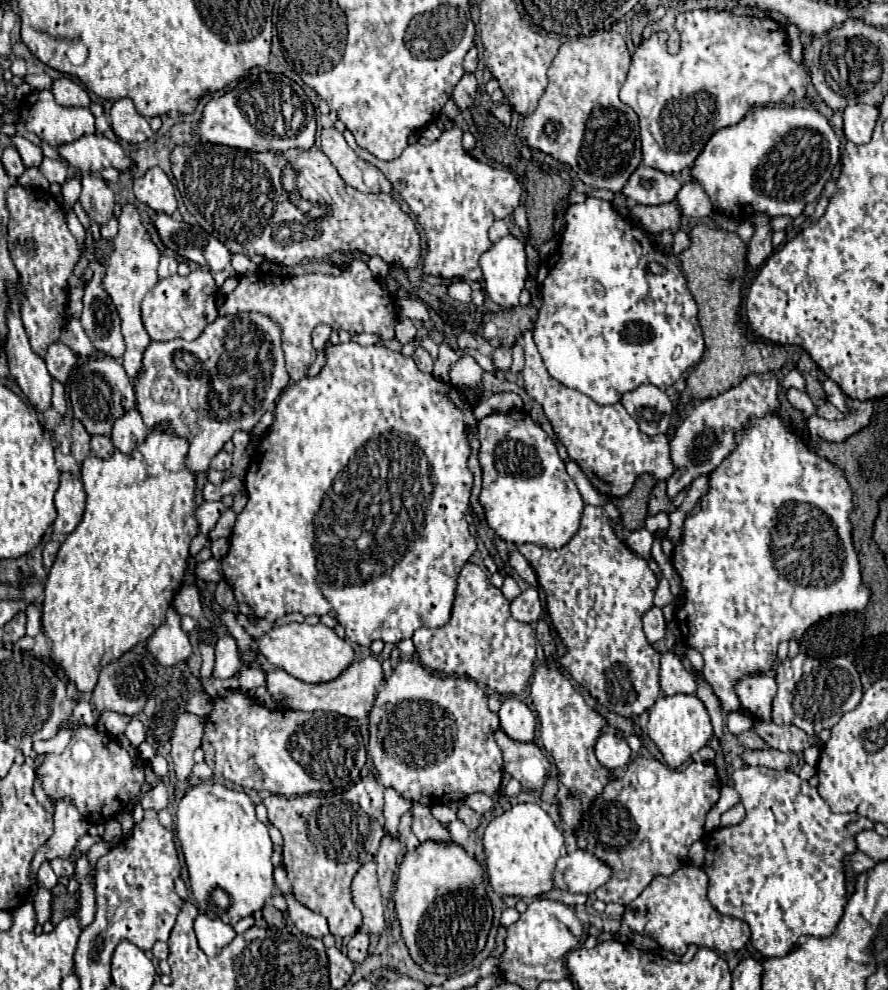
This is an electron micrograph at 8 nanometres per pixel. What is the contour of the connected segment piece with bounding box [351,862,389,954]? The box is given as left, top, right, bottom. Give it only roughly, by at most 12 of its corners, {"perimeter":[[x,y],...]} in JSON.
{"perimeter":[[365,862],[351,884],[363,914],[361,930],[377,934],[375,954],[387,948],[385,904],[375,862]]}

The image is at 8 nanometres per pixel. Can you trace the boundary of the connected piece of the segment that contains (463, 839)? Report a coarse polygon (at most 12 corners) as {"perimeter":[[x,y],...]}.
{"perimeter":[[461,820],[447,824],[453,842],[467,848],[469,830]]}

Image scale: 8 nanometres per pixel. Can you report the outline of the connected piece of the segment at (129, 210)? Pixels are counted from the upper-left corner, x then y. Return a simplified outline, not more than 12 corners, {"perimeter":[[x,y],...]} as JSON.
{"perimeter":[[137,208],[119,216],[103,288],[121,316],[133,380],[151,344],[139,304],[157,284],[159,250]]}

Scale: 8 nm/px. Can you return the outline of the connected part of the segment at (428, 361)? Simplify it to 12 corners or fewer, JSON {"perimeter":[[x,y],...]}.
{"perimeter":[[417,348],[413,360],[421,372],[433,372],[433,358]]}

